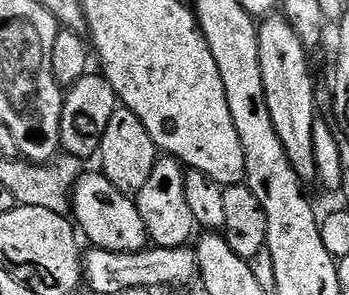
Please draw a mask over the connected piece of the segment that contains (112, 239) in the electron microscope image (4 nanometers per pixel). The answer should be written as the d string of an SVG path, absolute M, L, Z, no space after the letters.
M83 173L78 177L71 192L71 215L75 220L76 230L82 236L85 234L90 239L88 242L99 249L143 251L150 242L147 229L143 225L143 217L139 217L136 202L119 189L115 189L115 185L111 185L111 181L107 181L107 177L100 173Z

